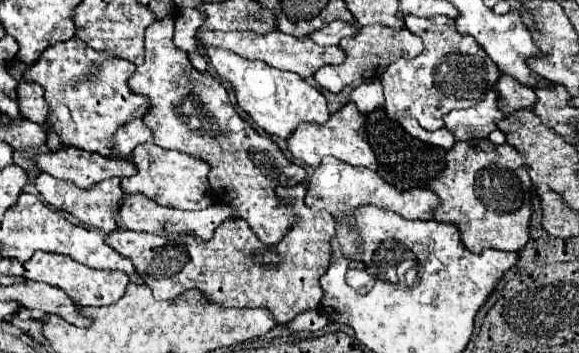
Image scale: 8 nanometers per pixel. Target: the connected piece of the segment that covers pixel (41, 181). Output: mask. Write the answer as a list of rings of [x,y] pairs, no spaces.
[[[40,173],[36,177],[36,189],[46,199],[48,205],[52,205],[52,207],[56,207],[60,211],[72,213],[76,219],[80,219],[88,227],[102,229],[104,233],[122,229],[120,223],[118,223],[118,209],[120,209],[120,203],[126,199],[126,193],[120,189],[120,179],[118,177],[106,179],[106,181],[98,183],[98,185],[94,185],[92,189],[80,189],[70,181],[60,181],[60,179],[54,179],[48,173]]]

